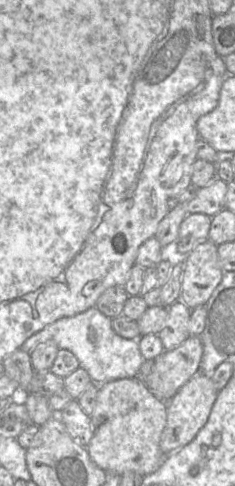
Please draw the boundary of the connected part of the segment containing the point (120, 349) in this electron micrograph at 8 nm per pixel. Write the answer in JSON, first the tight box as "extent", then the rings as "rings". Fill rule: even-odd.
{"extent":[20,307,145,384],"rings":[[[96,307],[71,317],[63,317],[44,327],[29,337],[20,349],[30,353],[35,346],[46,341],[54,341],[59,349],[72,352],[79,361],[79,367],[86,370],[96,384],[135,378],[145,361],[139,350],[138,340],[125,339],[117,335],[112,327],[112,318],[105,316]]]}

